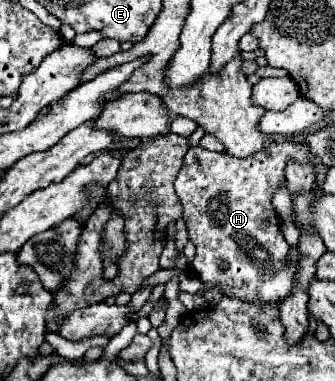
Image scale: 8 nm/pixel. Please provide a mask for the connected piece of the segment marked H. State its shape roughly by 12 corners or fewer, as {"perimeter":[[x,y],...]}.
{"perimeter":[[304,143],[188,149],[174,185],[204,291],[290,297],[272,207]]}

